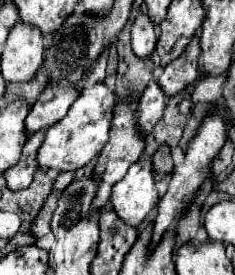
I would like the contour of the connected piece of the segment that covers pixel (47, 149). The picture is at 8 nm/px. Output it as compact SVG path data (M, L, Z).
M105 81L85 87L75 99L73 107L67 111L67 115L59 119L55 125L51 125L51 129L47 129L45 141L39 147L39 155L37 155L39 167L57 169L57 171L77 171L85 167L89 161L93 161L103 149L103 143L107 143L109 139L115 105L117 105L115 93L105 85Z

